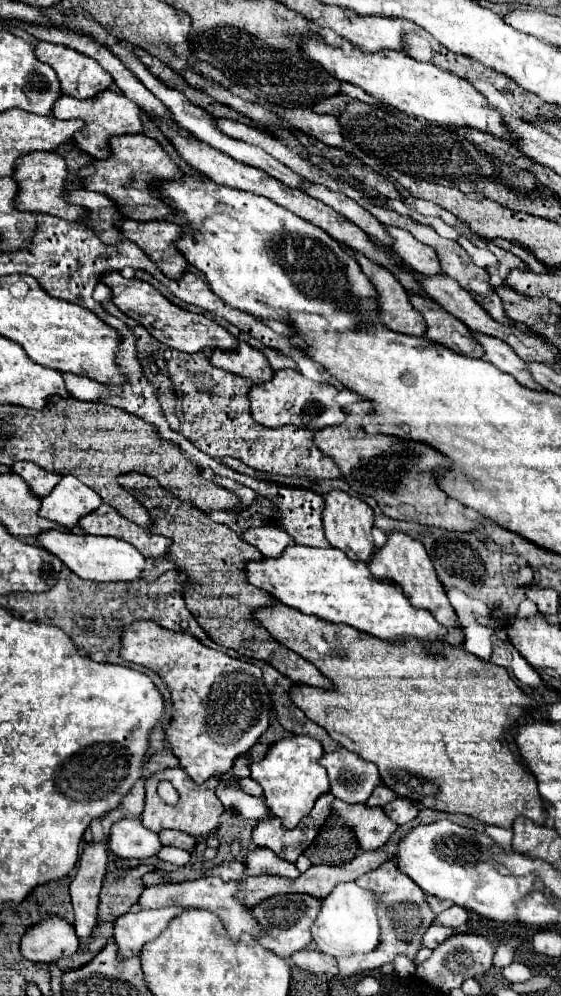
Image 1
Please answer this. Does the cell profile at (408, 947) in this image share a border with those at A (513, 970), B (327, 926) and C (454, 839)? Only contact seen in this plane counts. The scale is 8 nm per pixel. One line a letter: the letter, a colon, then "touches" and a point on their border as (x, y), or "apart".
A: apart
B: touches (379, 922)
C: touches (410, 878)

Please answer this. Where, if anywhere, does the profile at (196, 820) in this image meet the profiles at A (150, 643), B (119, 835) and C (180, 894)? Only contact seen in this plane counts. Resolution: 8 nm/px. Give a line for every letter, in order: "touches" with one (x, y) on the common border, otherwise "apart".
A: touches (192, 779)
B: touches (146, 827)
C: apart

